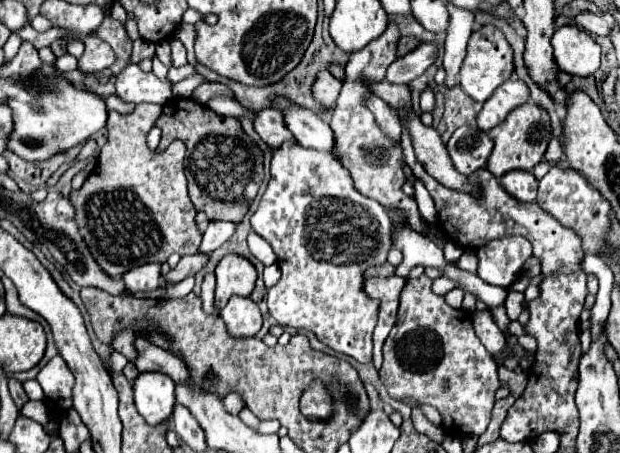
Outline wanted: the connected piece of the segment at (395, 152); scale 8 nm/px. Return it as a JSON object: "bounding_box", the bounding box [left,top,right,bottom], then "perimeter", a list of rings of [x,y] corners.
{"bounding_box":[330,22,424,232],"perimeter":[[[390,22],[388,30],[376,38],[376,42],[370,42],[360,52],[350,54],[350,62],[346,64],[346,78],[342,82],[342,90],[336,102],[336,108],[332,110],[330,126],[336,134],[336,154],[340,154],[342,166],[346,166],[356,182],[356,188],[362,194],[368,194],[368,198],[376,198],[384,208],[396,206],[404,210],[406,222],[412,224],[412,228],[424,232],[424,226],[420,222],[420,212],[414,198],[408,198],[404,192],[400,192],[402,184],[406,182],[406,176],[400,168],[402,160],[402,148],[394,146],[384,132],[376,126],[372,112],[366,106],[366,100],[372,96],[370,82],[382,82],[386,76],[386,68],[396,60],[396,42],[400,38],[400,30],[394,22]]]}

